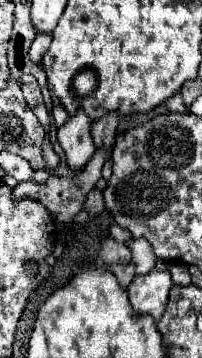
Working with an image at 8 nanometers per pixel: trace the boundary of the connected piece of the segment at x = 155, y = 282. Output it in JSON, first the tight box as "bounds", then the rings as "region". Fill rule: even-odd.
{"bounds":[126,270,174,320],"region":[[[152,270],[146,276],[136,276],[126,290],[136,312],[150,314],[154,320],[160,320],[168,304],[168,292],[172,286],[174,284],[170,272]]]}

